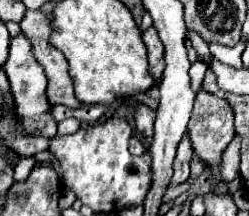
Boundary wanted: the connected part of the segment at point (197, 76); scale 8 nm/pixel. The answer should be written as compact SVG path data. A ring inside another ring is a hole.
M197 60L195 64L191 64L191 70L189 70L189 74L191 74L191 78L193 78L193 86L195 86L195 88L201 84L201 80L203 80L205 72L207 72L207 64L205 64L205 62Z

